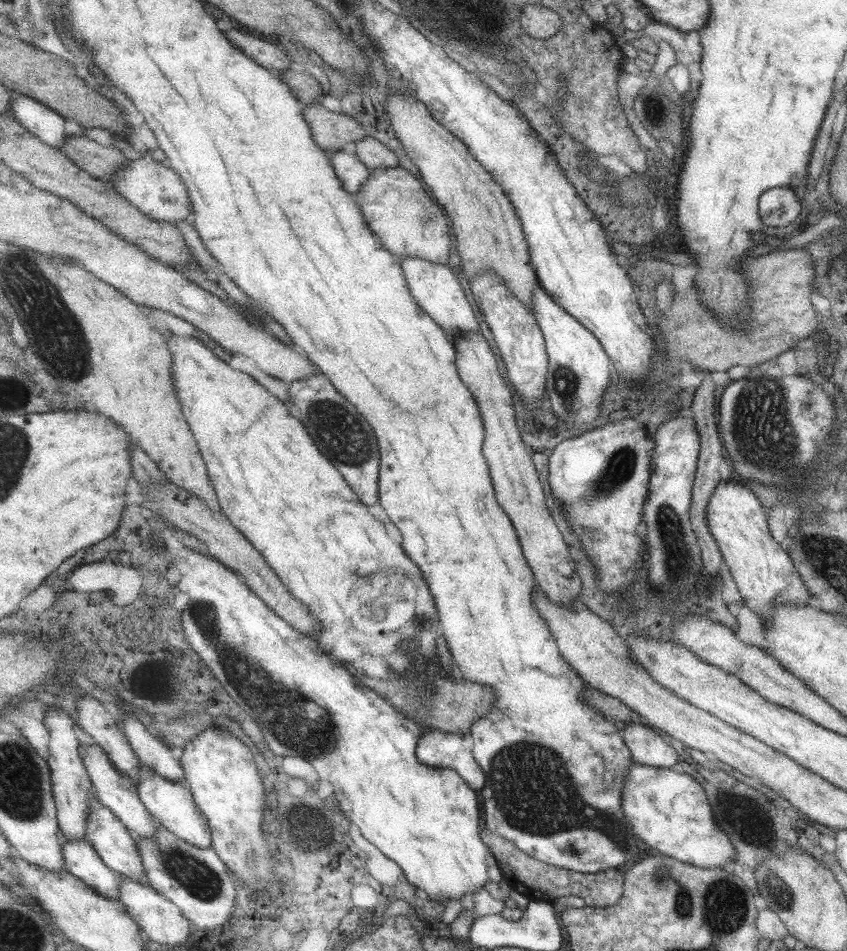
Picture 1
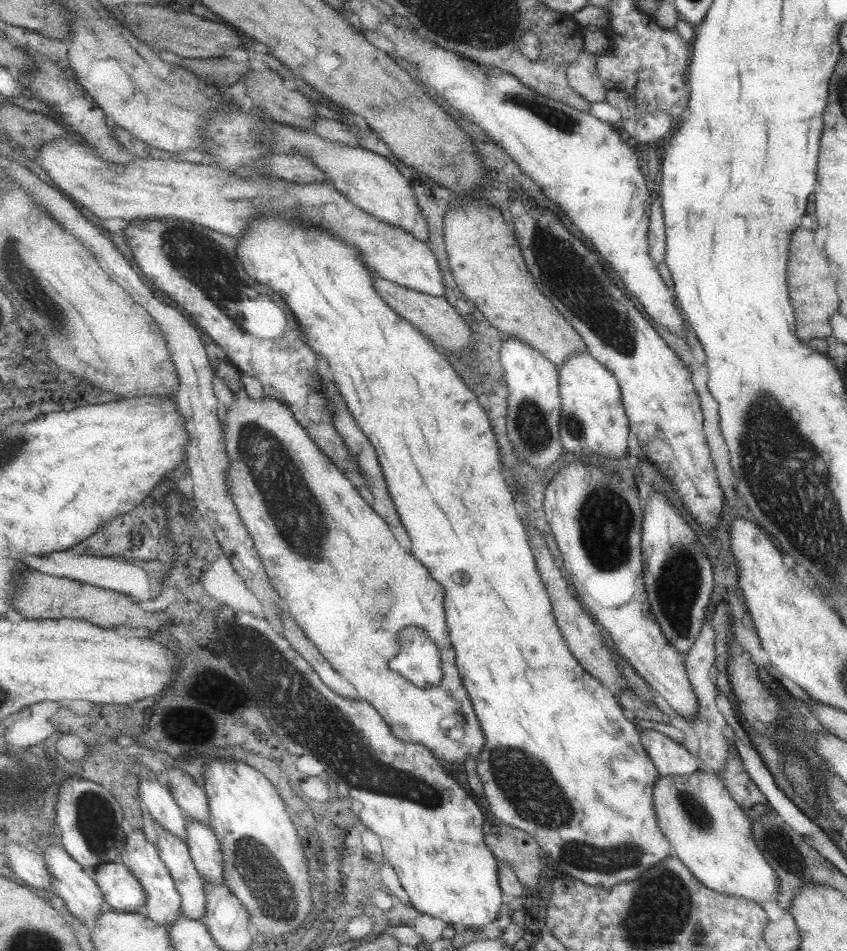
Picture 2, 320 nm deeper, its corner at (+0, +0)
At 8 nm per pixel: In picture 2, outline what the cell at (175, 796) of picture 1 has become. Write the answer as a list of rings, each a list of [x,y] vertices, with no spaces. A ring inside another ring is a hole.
[[[189,817],[188,845],[193,860],[204,879],[213,884],[224,882],[224,850],[216,832]]]

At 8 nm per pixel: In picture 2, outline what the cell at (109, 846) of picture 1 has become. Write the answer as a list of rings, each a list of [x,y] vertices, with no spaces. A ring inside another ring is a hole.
[[[134,830],[126,836],[126,845],[122,850],[123,863],[132,868],[134,875],[140,878],[148,892],[147,915],[151,920],[156,921],[161,926],[172,926],[182,915],[184,908],[183,897],[177,888],[176,880],[164,858],[160,855],[157,845],[152,844],[145,838],[142,830]]]

